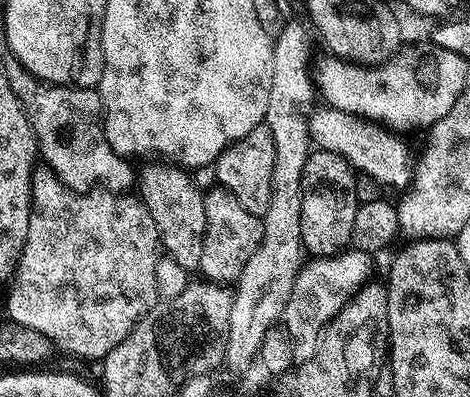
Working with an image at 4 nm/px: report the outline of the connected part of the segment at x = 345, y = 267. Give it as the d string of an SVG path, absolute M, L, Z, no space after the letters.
M347 247L332 257L318 257L303 264L292 285L292 295L282 312L281 324L290 339L293 364L303 365L312 355L316 355L318 340L322 329L338 314L340 307L360 286L371 280L370 272L374 269L375 258L371 254L353 247Z

